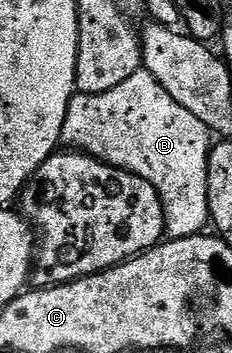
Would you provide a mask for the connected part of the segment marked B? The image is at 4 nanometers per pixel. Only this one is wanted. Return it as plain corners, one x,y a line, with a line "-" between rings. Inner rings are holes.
146,71
135,73
126,79
126,83
118,83
114,91
102,91
102,95
76,93
68,104
60,139
69,150
89,153
91,157
97,157
115,169
125,169
128,173
146,179
164,205
164,227
169,238
199,237
207,230
204,228
209,228
208,155
212,152
213,138
202,119
190,115
182,103
174,103
166,87
162,87
154,75

